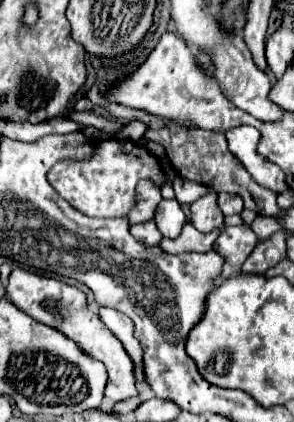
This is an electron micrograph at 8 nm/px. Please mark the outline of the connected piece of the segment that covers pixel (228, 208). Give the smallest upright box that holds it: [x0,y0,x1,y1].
[218,193,244,215]

